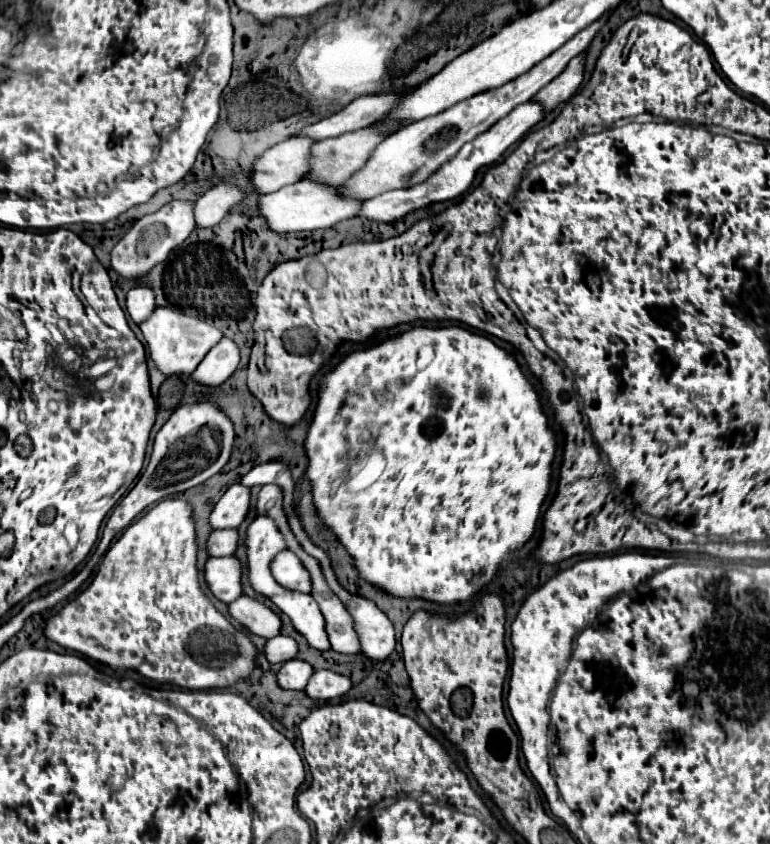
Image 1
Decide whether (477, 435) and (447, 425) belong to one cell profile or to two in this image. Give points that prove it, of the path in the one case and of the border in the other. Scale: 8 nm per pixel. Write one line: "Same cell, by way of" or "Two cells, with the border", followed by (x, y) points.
Same cell, by way of (474, 421)

